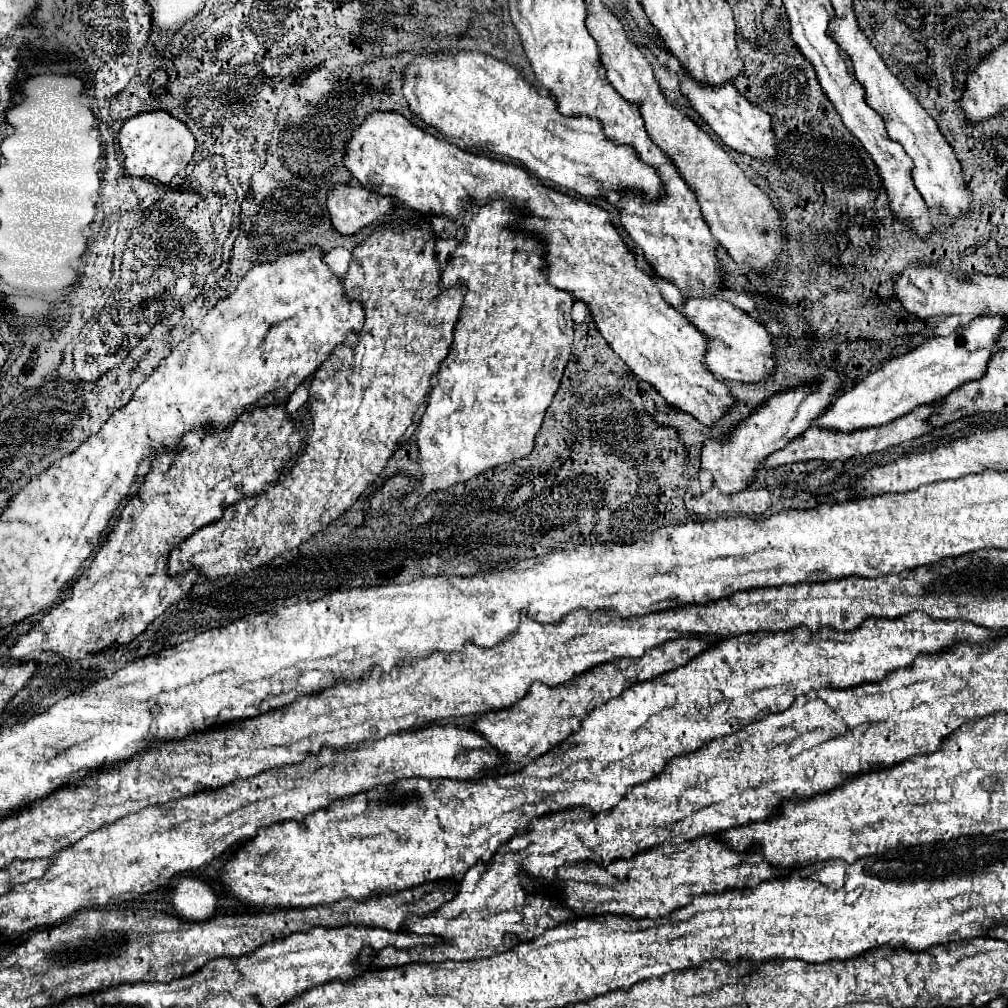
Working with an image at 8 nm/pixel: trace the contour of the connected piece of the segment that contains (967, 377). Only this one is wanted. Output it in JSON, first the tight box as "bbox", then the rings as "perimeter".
{"bbox":[813,316,1005,432],"perimeter":[[[981,316],[965,328],[957,328],[949,336],[937,336],[907,354],[887,360],[877,372],[867,374],[859,384],[847,388],[827,410],[813,420],[815,426],[837,432],[855,432],[871,426],[885,426],[895,418],[901,418],[917,406],[943,400],[955,388],[975,378],[981,378],[987,370],[987,362],[995,350],[997,334],[1003,330],[1005,320],[999,316]]]}

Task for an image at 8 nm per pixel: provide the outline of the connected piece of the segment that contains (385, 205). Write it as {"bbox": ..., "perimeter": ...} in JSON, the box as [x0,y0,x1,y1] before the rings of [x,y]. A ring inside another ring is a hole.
{"bbox":[327,186,395,236],"perimeter":[[[335,186],[327,200],[331,222],[337,232],[345,236],[353,236],[361,228],[391,218],[395,214],[395,204],[391,198],[373,194],[365,188],[353,186]]]}

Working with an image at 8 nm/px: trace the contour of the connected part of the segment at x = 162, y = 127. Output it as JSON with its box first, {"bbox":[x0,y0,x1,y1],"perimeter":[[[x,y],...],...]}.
{"bbox":[119,110,195,184],"perimeter":[[[163,110],[129,118],[119,136],[123,136],[123,172],[129,178],[147,178],[169,184],[173,176],[177,176],[179,170],[191,162],[195,152],[195,136],[189,132],[189,128]]]}

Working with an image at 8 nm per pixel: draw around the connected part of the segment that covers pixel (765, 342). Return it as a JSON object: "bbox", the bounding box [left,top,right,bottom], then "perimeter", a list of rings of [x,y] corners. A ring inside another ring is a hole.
{"bbox":[681,298,775,382],"perimeter":[[[687,298],[681,304],[683,316],[707,336],[707,352],[705,352],[705,366],[717,380],[741,380],[741,382],[757,382],[767,378],[771,372],[775,372],[775,364],[771,360],[773,354],[773,342],[771,336],[761,320],[751,318],[745,310],[733,306],[731,302],[719,300],[719,298]]]}

